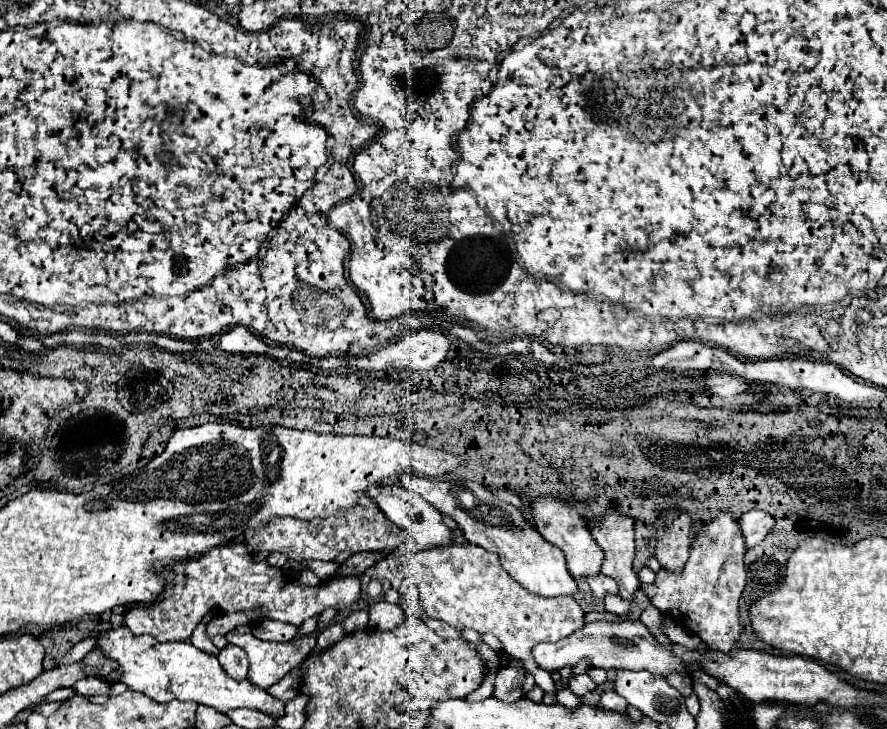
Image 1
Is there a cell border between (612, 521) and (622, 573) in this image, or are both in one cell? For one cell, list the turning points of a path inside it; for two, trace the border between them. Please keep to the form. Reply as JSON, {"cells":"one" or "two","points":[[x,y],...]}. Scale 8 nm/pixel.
{"cells":"one","points":[[614,547]]}

